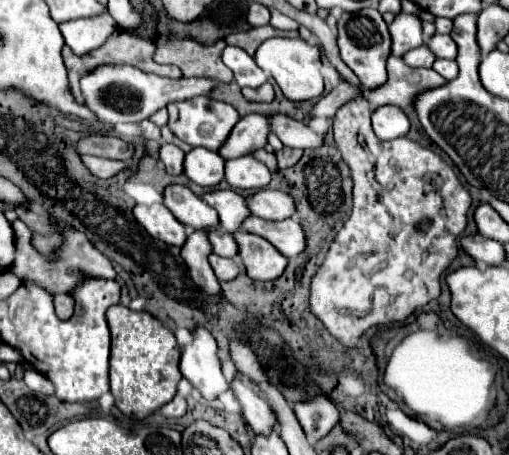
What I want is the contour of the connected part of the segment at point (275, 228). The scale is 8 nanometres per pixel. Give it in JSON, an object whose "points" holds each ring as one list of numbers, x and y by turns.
{"points":[[249,216,241,224,241,230,247,230,251,234,269,240,285,258,295,258,301,250,305,250,305,232,301,230,301,224,295,218,287,218,281,222,267,222]]}

